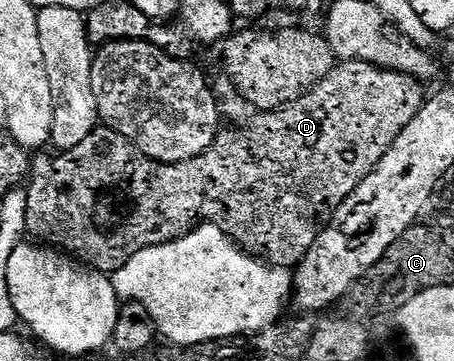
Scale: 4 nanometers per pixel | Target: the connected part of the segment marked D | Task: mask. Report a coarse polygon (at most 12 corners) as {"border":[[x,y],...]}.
{"border":[[342,60],[178,164],[97,126],[26,233],[112,274],[200,218],[292,269],[427,99]]}

